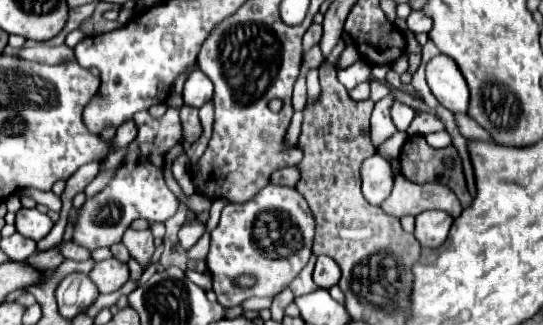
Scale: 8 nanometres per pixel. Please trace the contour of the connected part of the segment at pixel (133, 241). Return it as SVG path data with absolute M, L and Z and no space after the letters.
M146 228L146 230L136 230L132 234L124 234L122 238L122 244L130 250L130 254L142 264L146 266L146 262L152 258L154 254L154 236L152 236L152 230Z

